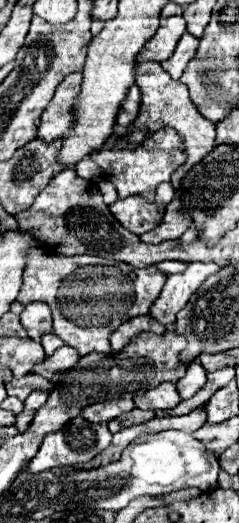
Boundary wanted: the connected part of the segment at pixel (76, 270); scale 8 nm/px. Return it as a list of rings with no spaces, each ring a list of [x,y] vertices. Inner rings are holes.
[[[28,248],[26,252],[26,268],[22,276],[22,290],[18,294],[20,304],[28,302],[46,302],[52,308],[52,320],[54,320],[54,334],[64,340],[64,344],[72,346],[78,350],[80,356],[86,356],[90,352],[102,352],[108,354],[112,352],[110,348],[110,334],[124,322],[128,322],[134,316],[148,316],[154,300],[160,296],[160,288],[166,282],[166,276],[182,272],[186,268],[184,262],[160,262],[150,266],[150,268],[132,268],[124,262],[110,262],[106,258],[98,256],[76,256],[76,258],[66,258],[66,256],[56,256],[56,254],[46,254],[42,248]]]

